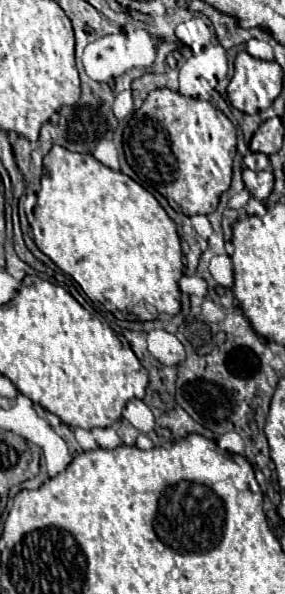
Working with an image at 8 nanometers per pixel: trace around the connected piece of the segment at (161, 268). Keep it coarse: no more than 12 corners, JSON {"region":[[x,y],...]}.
{"region":[[53,145],[37,247],[119,319],[181,311],[159,201]]}

